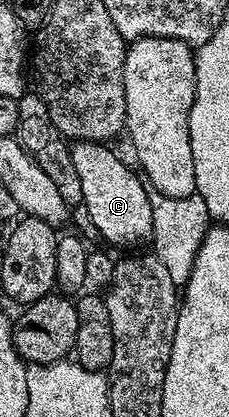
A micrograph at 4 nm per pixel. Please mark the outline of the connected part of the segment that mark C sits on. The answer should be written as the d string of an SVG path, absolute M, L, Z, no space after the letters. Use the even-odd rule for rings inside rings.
M95 140L75 141L69 147L72 166L80 177L82 208L106 241L116 246L149 243L154 236L149 189L141 175L109 148L107 143Z

